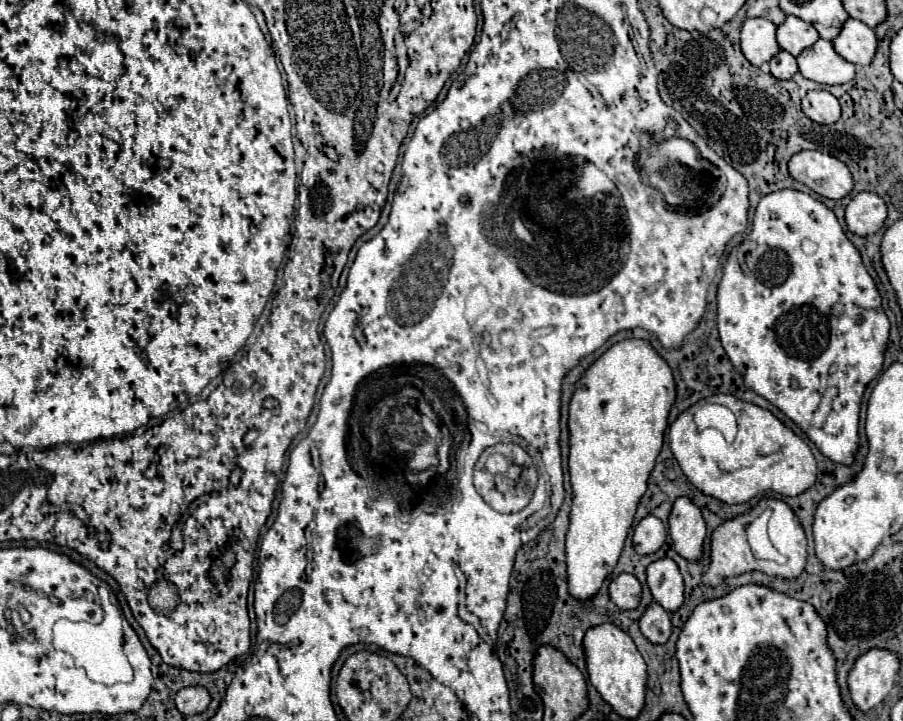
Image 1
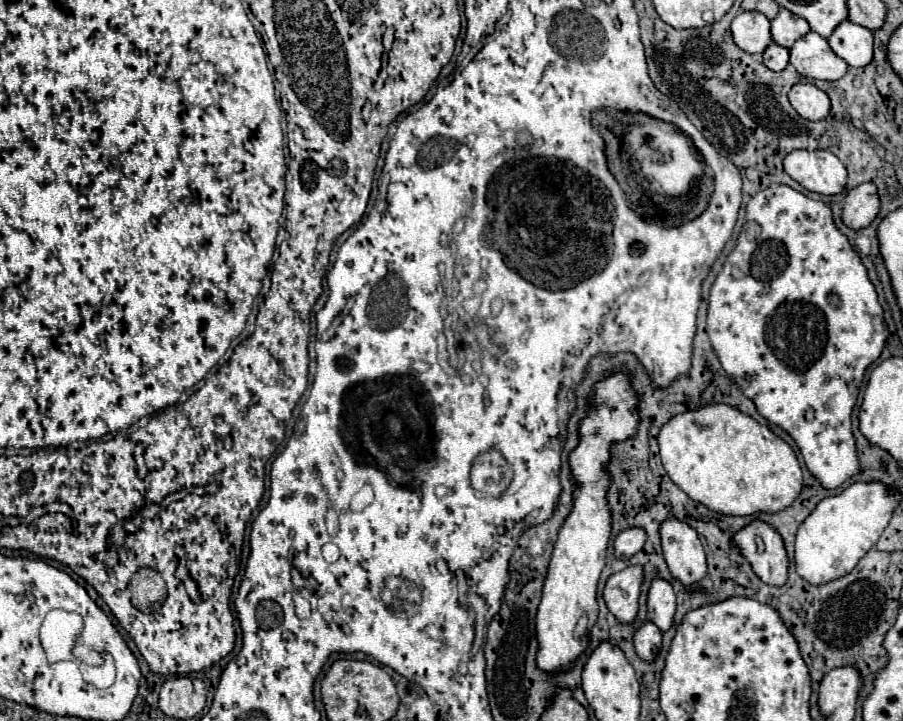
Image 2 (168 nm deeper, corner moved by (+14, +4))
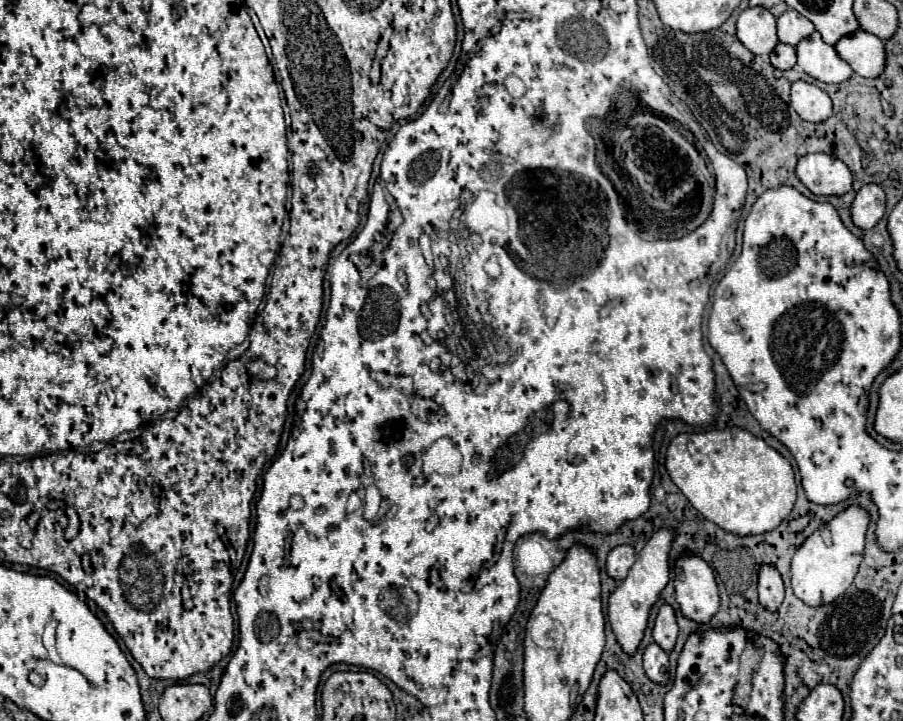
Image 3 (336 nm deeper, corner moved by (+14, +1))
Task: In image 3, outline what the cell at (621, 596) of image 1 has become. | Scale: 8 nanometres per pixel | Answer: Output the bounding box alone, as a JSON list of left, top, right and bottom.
[608,529,674,655]

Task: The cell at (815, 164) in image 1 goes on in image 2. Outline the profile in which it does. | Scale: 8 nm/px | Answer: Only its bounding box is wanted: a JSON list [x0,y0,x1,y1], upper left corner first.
[784,150,848,196]

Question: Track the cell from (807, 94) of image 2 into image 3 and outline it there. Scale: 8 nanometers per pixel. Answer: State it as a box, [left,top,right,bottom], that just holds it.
[792,81,832,123]

